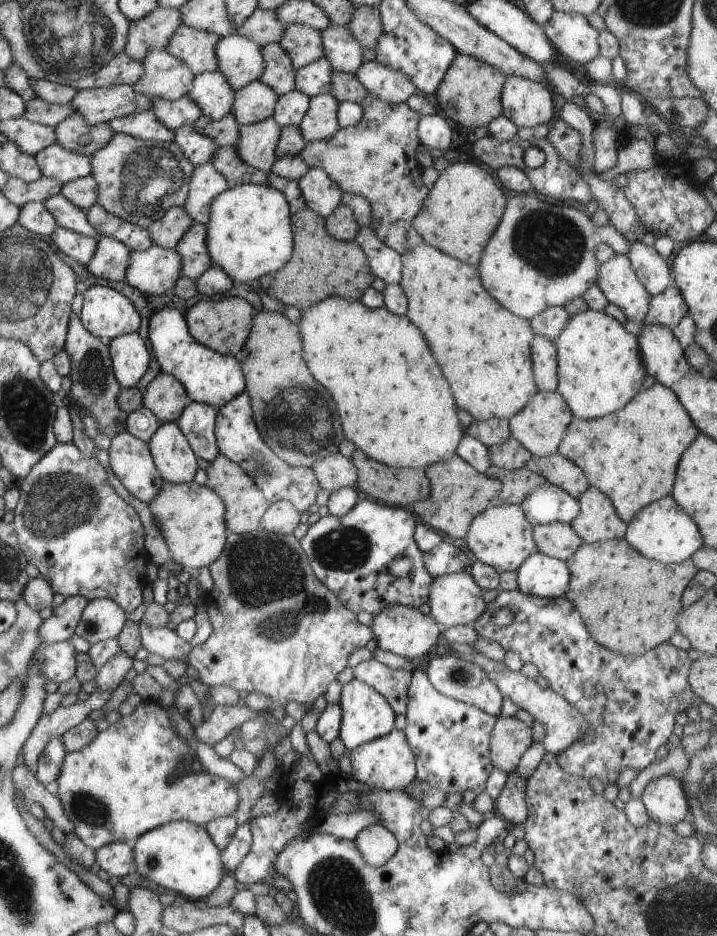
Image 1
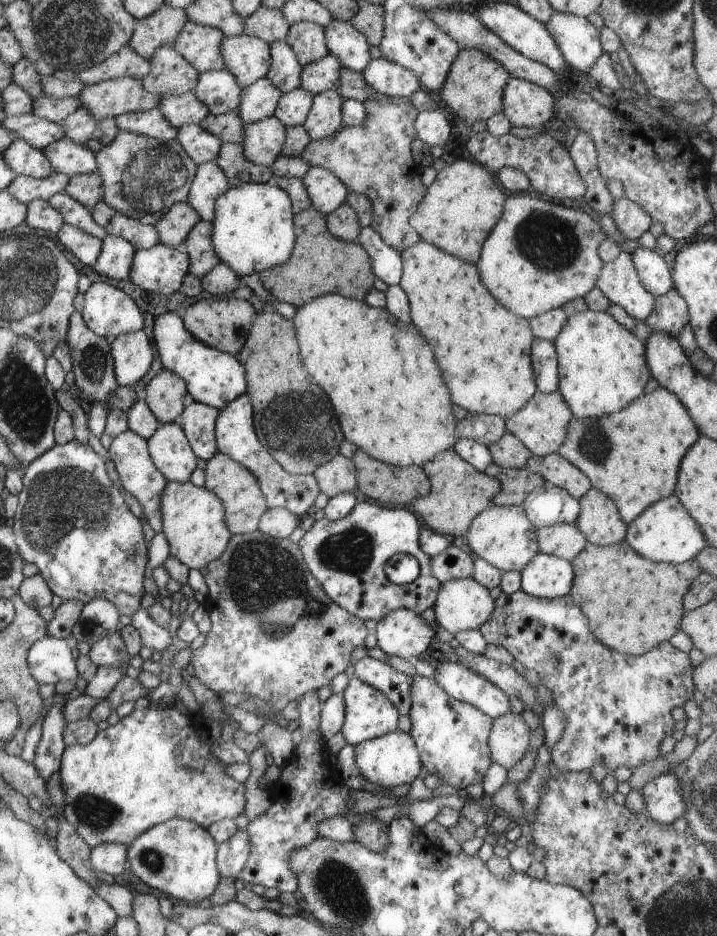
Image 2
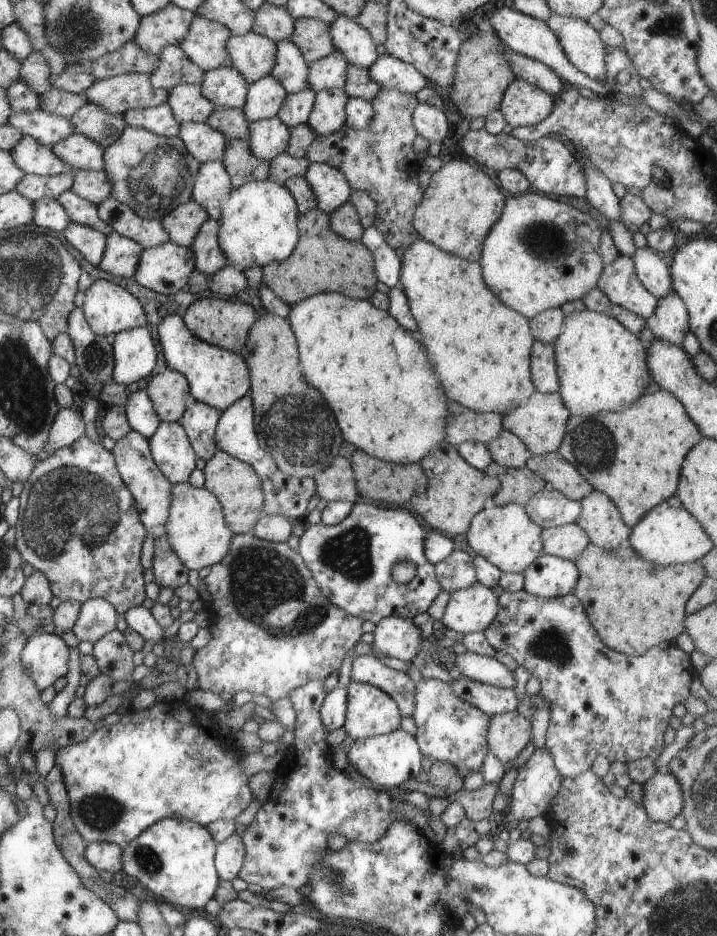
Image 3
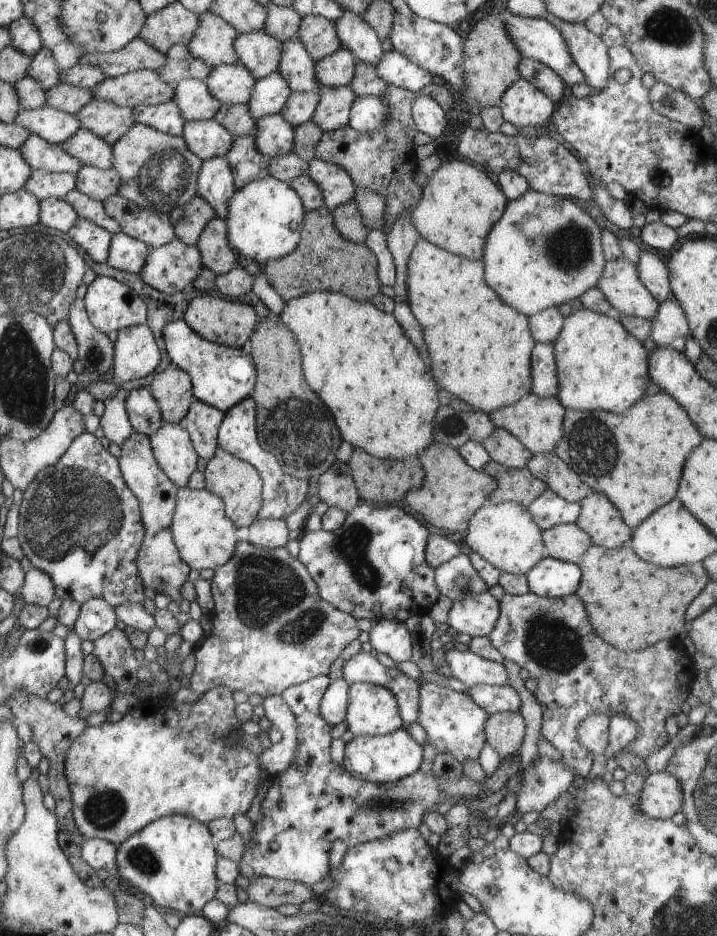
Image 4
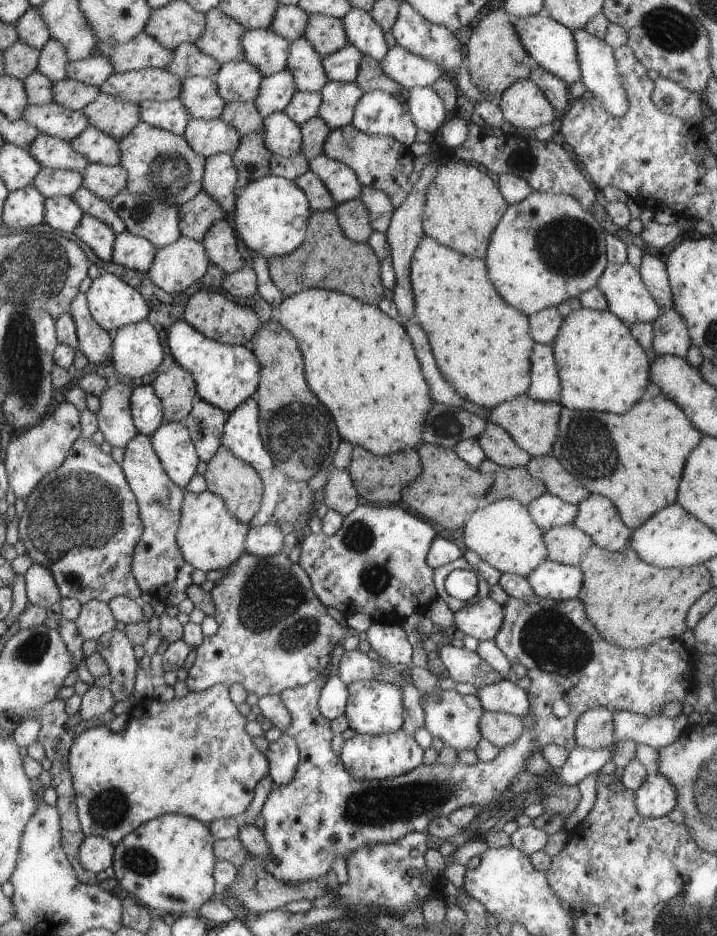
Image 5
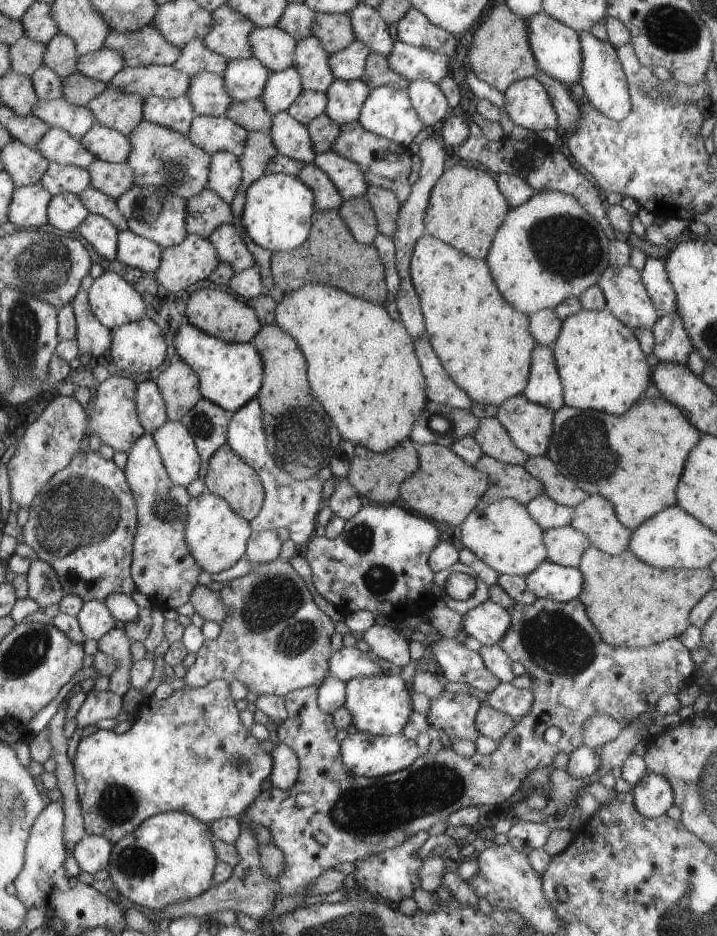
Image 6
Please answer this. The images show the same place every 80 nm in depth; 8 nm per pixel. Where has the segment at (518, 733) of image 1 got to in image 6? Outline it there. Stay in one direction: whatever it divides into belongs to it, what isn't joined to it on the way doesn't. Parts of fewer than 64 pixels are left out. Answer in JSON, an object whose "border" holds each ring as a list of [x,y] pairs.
{"border":[[[483,703],[476,715],[475,725],[480,735],[487,736],[499,743],[517,725],[518,721]]]}

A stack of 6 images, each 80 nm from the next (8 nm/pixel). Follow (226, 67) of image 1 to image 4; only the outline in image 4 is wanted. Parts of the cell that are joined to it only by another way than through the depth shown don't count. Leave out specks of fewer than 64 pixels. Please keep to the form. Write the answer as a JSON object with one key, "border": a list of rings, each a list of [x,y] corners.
{"border":[[[263,30],[239,34],[234,40],[234,50],[242,67],[260,80],[277,70],[283,51],[283,42]]]}

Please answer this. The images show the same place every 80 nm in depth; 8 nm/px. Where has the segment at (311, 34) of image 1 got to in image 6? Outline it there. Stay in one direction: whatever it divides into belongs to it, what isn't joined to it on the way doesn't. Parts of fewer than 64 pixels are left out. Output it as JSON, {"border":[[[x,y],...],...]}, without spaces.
{"border":[[[317,12],[311,29],[312,35],[320,41],[329,55],[344,50],[355,41],[349,14],[322,14]]]}

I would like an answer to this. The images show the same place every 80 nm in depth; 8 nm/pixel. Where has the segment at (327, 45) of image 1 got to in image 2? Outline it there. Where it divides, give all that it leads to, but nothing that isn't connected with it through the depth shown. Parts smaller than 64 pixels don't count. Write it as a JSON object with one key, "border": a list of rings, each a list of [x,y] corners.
{"border":[[[332,19],[324,30],[329,53],[338,59],[342,68],[362,74],[370,60],[371,46],[365,36],[349,21],[336,19]]]}

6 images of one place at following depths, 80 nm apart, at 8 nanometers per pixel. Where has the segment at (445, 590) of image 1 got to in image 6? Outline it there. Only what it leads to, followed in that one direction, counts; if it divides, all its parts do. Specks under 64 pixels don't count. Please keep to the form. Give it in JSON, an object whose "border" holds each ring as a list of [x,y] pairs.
{"border":[[[490,598],[461,616],[464,632],[486,646],[498,644],[511,621],[509,610]]]}

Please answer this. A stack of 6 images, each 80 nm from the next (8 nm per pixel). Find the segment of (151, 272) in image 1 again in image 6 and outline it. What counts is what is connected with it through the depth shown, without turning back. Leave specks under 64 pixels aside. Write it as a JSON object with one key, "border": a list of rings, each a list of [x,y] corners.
{"border":[[[186,235],[180,244],[166,247],[153,275],[155,281],[171,293],[208,278],[220,264],[216,249],[208,239]]]}

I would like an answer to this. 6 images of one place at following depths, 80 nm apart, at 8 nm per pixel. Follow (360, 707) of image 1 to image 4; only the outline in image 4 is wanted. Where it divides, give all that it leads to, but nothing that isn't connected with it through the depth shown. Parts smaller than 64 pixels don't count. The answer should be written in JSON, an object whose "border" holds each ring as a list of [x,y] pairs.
{"border":[[[352,683],[345,716],[347,730],[356,737],[387,735],[402,729],[396,697],[387,688],[372,683]]]}

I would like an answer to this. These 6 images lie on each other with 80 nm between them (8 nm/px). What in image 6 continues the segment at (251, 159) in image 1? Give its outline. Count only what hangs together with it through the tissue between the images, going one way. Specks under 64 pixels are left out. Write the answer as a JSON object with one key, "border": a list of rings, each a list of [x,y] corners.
{"border":[[[287,110],[272,115],[269,135],[276,150],[282,156],[306,164],[313,162],[316,153],[311,143],[310,133],[305,125],[294,120]]]}

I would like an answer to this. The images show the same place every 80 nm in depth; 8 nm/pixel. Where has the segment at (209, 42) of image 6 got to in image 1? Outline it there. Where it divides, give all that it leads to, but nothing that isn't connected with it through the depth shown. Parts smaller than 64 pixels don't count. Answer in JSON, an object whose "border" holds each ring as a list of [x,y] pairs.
{"border":[[[182,24],[173,32],[165,48],[171,55],[185,62],[195,75],[218,71],[216,43],[221,36],[199,31]]]}

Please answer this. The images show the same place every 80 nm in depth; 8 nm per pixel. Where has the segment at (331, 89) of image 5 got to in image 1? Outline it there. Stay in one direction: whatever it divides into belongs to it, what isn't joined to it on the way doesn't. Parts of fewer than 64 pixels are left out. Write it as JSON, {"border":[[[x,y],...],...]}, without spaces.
{"border":[[[330,93],[310,97],[309,109],[297,126],[306,143],[326,140],[340,128],[337,117],[339,104]]]}

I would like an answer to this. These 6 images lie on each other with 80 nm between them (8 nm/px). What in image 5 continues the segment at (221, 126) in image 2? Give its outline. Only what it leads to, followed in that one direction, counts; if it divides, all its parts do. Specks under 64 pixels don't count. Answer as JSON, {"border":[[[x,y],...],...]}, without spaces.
{"border":[[[254,101],[226,103],[219,118],[232,125],[241,135],[263,134],[265,118],[257,111]]]}

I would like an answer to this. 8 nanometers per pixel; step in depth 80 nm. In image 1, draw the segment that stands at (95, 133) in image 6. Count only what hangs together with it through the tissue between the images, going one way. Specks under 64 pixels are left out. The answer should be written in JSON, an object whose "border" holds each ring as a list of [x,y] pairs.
{"border":[[[58,144],[50,145],[33,156],[40,172],[62,184],[91,174],[91,160]]]}

